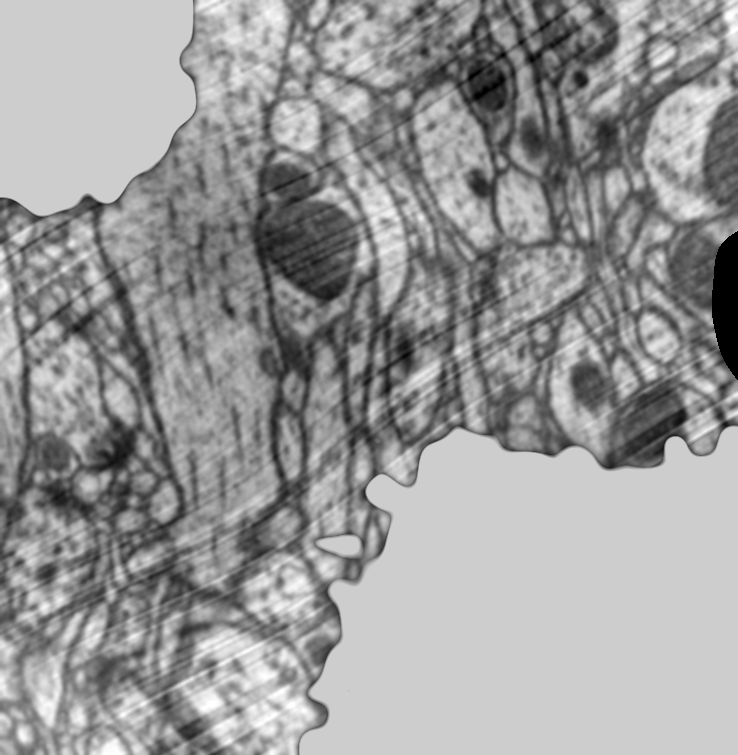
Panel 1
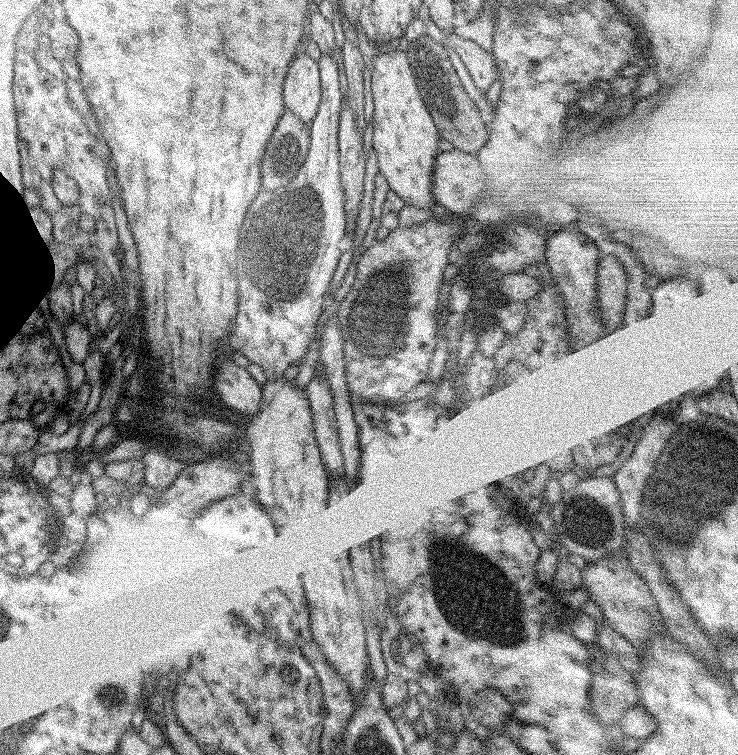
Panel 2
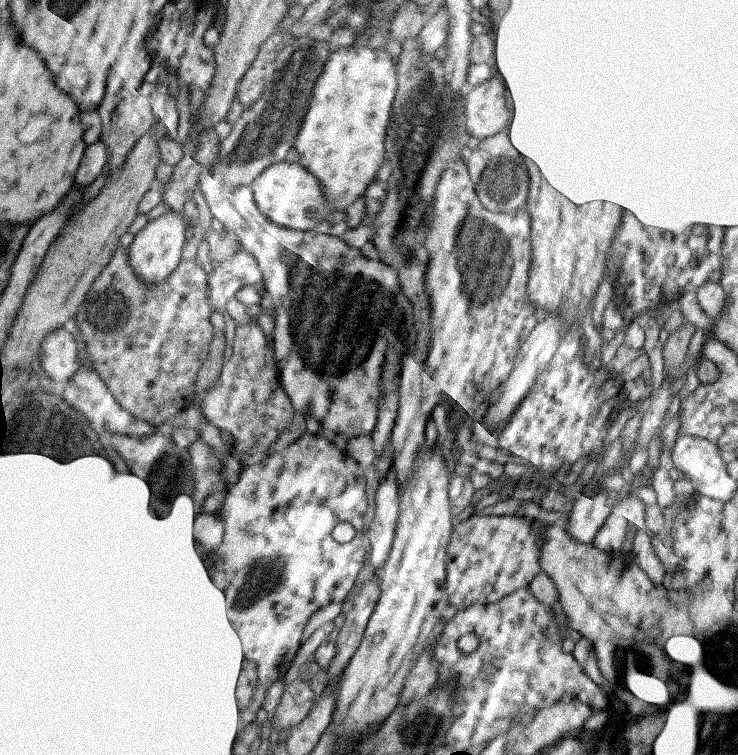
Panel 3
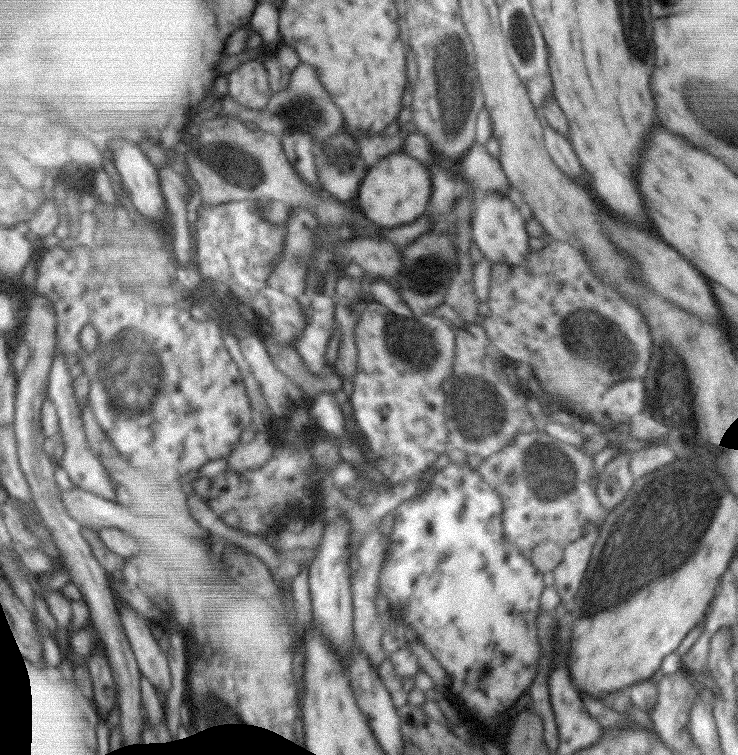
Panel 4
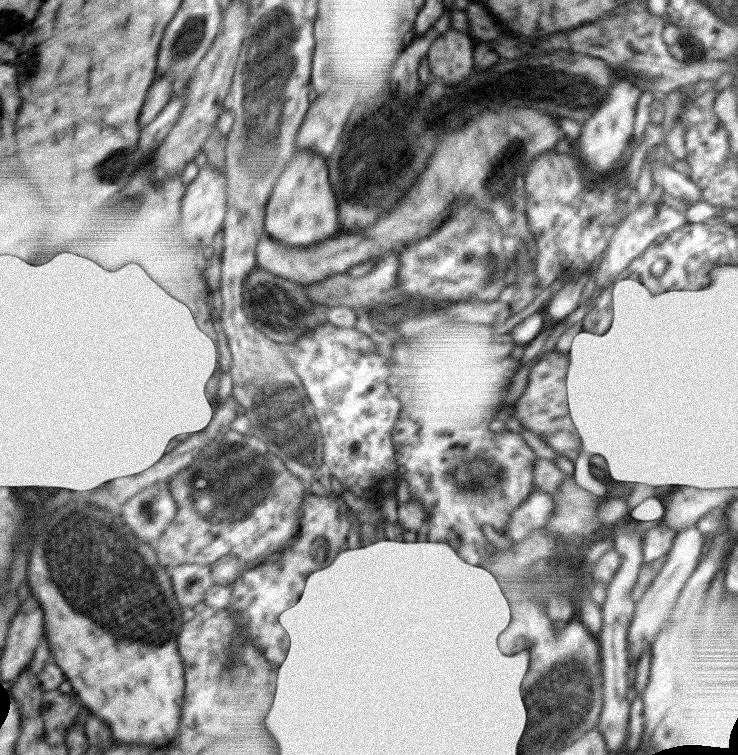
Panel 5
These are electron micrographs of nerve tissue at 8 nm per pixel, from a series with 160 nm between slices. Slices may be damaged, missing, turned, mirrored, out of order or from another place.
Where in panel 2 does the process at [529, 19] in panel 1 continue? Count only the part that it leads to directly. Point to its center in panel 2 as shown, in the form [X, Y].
[469, 0]

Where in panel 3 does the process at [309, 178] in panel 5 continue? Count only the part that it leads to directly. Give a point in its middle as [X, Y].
[287, 195]

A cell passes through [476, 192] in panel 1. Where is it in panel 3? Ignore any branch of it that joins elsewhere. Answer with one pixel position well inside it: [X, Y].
[342, 143]

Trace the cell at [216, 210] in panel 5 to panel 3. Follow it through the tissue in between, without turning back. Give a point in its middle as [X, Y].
[155, 253]

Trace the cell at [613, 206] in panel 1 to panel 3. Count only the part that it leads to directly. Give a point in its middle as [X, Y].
[128, 113]

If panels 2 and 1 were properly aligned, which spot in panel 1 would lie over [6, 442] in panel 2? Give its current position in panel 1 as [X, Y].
[51, 463]

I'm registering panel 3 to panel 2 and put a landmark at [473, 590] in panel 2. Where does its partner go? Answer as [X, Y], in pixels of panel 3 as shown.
[269, 565]

